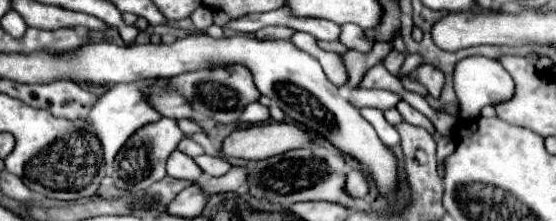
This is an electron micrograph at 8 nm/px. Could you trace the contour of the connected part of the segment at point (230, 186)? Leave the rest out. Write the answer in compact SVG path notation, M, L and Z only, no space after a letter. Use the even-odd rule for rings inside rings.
M232 167L226 175L210 179L206 185L202 185L202 189L206 191L206 195L220 193L220 191L238 191L246 183L246 177L248 177L246 167Z

